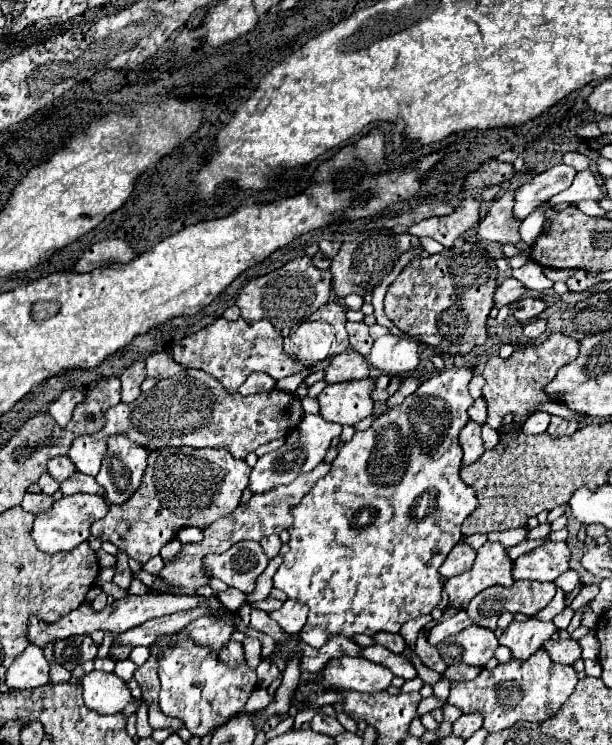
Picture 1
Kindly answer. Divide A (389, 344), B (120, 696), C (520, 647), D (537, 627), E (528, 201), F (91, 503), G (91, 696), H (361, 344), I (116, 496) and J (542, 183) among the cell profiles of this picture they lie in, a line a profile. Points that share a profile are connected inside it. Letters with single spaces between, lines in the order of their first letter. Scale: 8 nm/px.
A
B G
C D
E J
F
H
I

